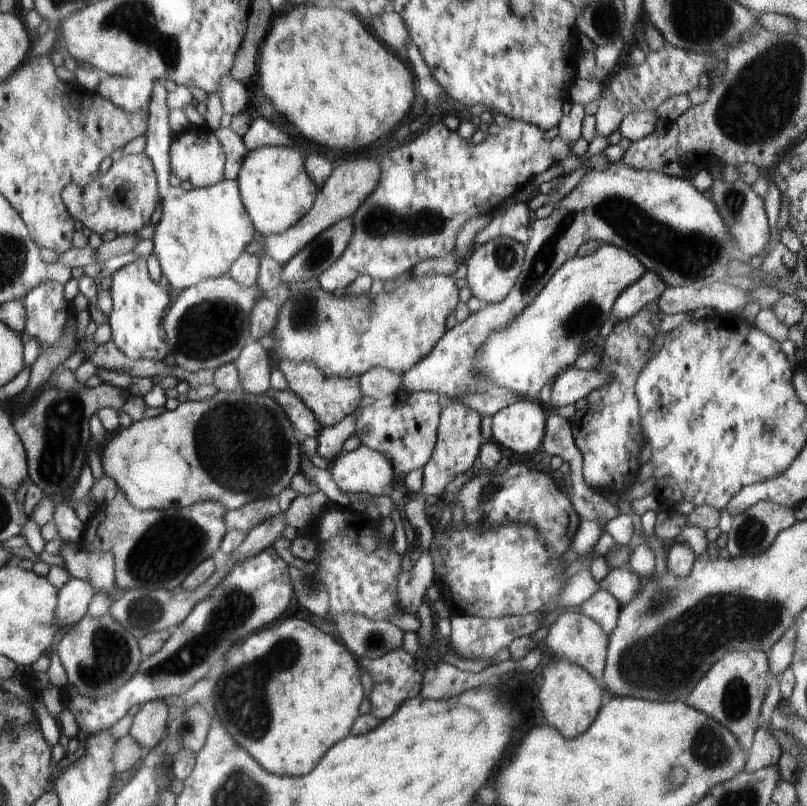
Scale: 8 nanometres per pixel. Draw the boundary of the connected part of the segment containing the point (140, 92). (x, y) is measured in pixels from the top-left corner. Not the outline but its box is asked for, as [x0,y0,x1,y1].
[96,73,153,112]

